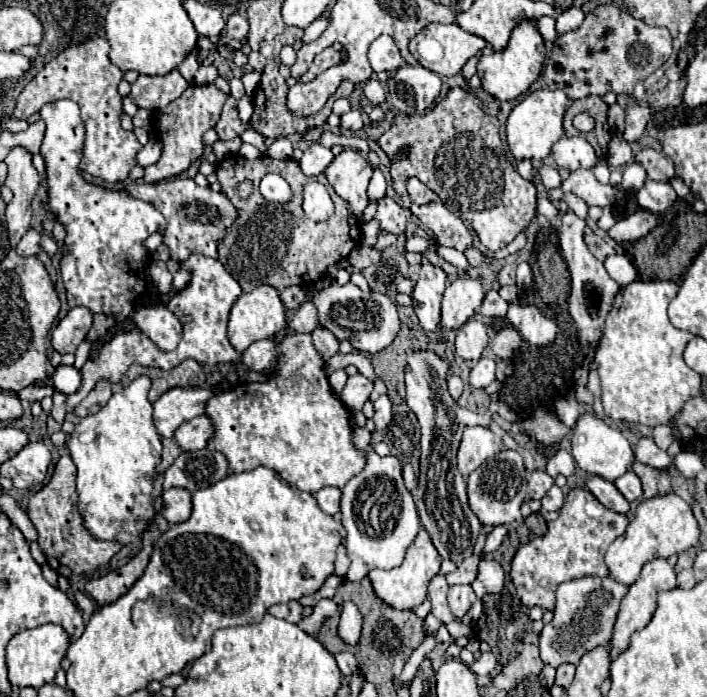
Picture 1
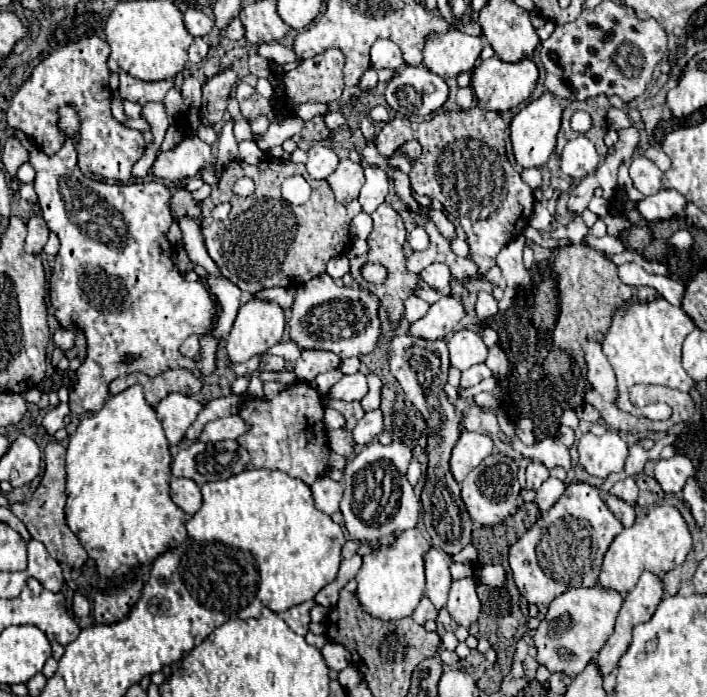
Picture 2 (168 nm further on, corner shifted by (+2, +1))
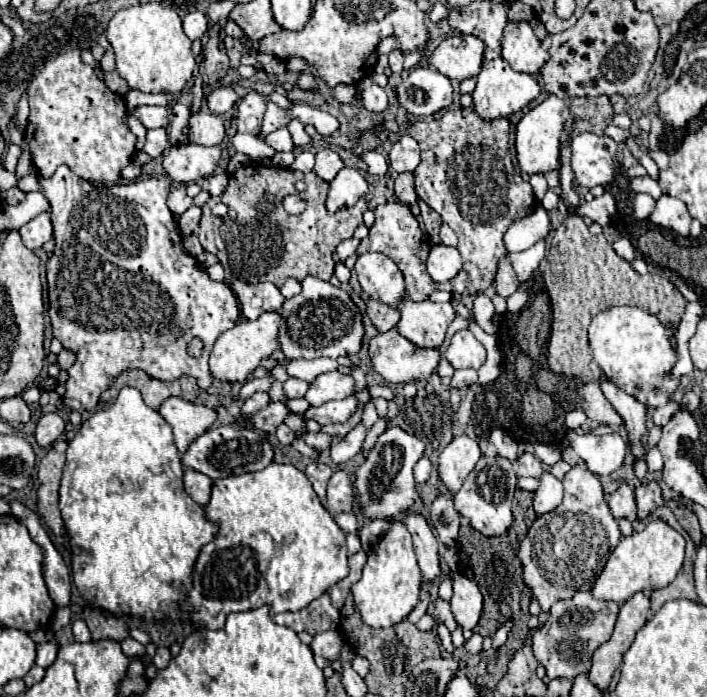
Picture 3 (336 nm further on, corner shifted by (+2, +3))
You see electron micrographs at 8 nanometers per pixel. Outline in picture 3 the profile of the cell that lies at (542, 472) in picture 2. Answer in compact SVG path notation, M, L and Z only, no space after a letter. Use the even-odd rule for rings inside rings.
M526 452L518 458L516 462L516 474L518 476L532 476L532 478L540 478L544 474L542 470L542 462L532 454L532 452Z

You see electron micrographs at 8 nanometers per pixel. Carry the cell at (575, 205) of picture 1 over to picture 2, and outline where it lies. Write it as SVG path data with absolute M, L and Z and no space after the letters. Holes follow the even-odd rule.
M587 235L584 238L584 241L595 248L596 250L599 250L604 253L608 254L619 254L621 252L624 252L626 248L624 248L624 244L622 244L622 240L620 238L614 238L614 236L604 236L604 238L597 238L592 235Z

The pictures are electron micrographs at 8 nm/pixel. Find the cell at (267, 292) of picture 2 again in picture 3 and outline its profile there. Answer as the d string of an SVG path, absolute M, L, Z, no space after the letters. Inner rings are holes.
M235 280L231 288L240 302L242 316L248 320L254 320L260 316L260 312L268 310L280 310L284 304L282 292L272 282L248 284Z

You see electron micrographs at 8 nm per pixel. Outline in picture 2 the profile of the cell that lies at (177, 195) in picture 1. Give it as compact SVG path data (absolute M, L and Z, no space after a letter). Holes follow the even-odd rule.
M174 188L174 196L170 198L170 206L172 206L172 216L178 220L180 216L190 216L192 220L196 220L200 224L202 220L202 210L200 204L192 202L192 196L188 190L184 188Z

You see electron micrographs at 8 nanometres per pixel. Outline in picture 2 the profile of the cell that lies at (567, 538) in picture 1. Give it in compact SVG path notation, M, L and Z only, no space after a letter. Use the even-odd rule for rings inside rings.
M588 482L566 484L560 500L538 522L510 546L508 564L520 594L546 614L548 604L570 588L592 588L598 582L602 558L612 540L624 530L610 512L596 486Z

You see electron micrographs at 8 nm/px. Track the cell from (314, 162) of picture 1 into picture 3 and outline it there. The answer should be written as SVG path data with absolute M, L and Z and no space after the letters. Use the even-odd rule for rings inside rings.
M320 148L318 152L316 152L316 164L314 164L314 172L322 178L322 180L326 180L326 182L330 182L336 174L338 174L338 170L344 166L344 162L340 160L340 156L334 152L334 150L328 150L328 148Z

